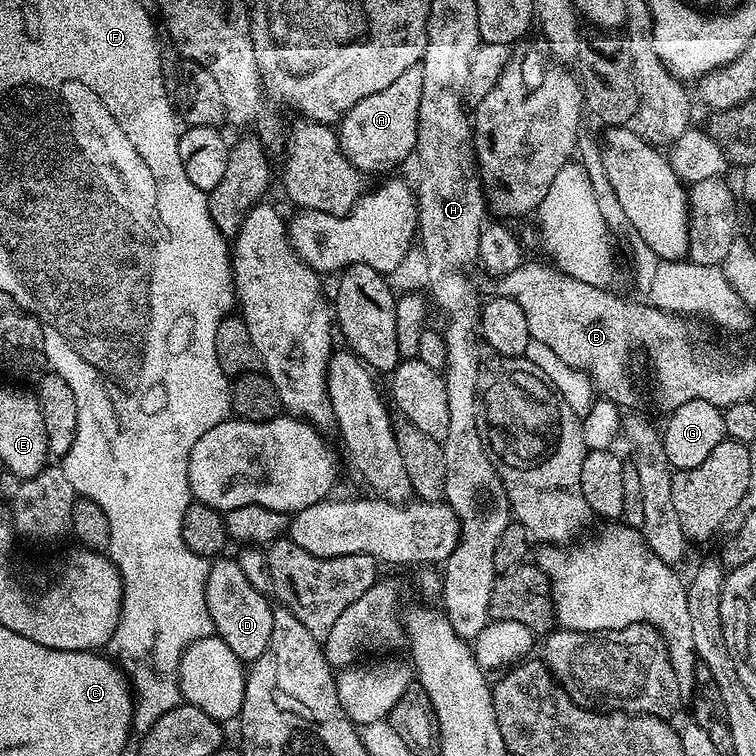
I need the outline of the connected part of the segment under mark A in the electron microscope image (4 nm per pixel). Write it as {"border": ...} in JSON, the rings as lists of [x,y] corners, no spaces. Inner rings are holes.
{"border":[[[412,90],[409,96],[392,96],[391,91],[370,94],[362,98],[349,112],[339,117],[337,134],[340,148],[344,156],[354,167],[361,170],[368,168],[392,168],[403,162],[407,156],[411,157],[416,150],[416,118],[420,111],[420,93]]]}

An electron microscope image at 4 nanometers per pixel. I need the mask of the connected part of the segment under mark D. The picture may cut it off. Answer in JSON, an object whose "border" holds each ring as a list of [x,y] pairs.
{"border":[[[216,558],[209,563],[209,572],[205,580],[204,590],[206,609],[209,610],[210,618],[213,620],[215,635],[220,636],[222,642],[226,642],[226,646],[230,646],[230,650],[234,650],[234,654],[241,662],[251,662],[257,660],[264,653],[270,642],[273,605],[268,604],[264,598],[265,593],[253,586],[250,578],[246,578],[246,574],[242,574],[242,568],[238,566],[238,562],[234,558],[224,559]]]}

